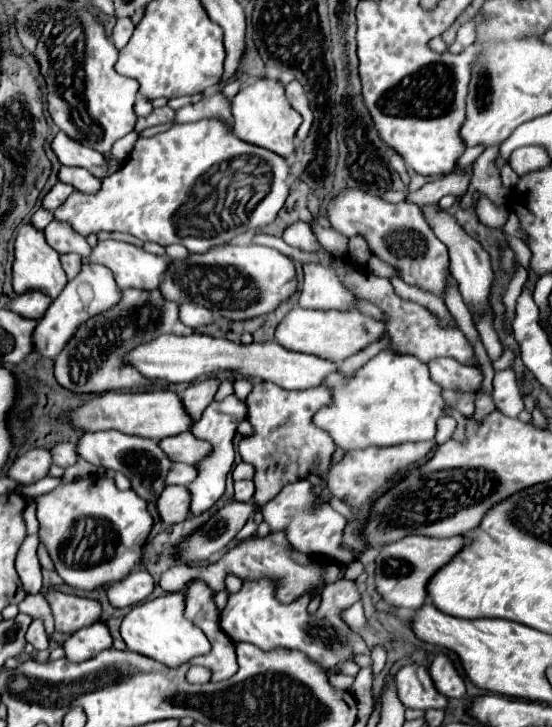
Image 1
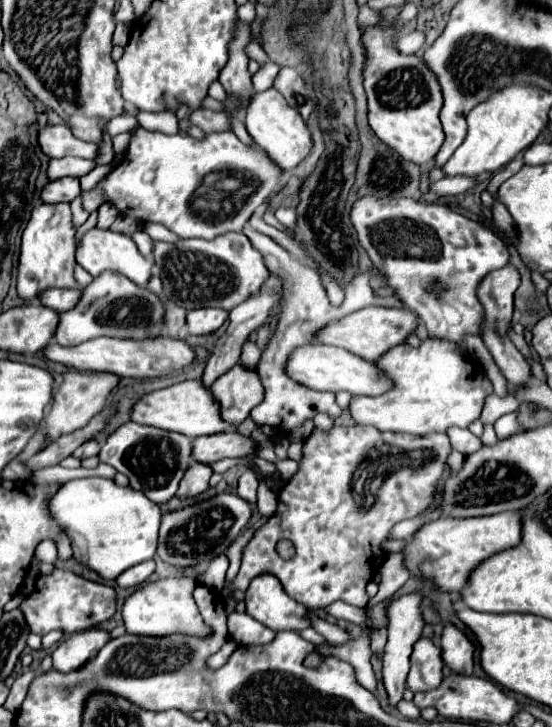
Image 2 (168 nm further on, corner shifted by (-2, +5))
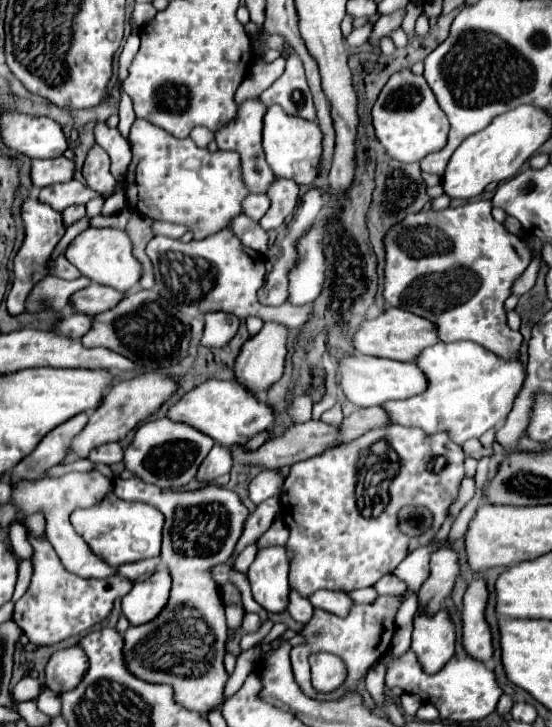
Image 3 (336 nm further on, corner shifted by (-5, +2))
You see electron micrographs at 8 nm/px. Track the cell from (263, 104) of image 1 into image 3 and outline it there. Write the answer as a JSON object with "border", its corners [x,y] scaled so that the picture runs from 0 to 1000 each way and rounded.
{"border":[[[487,146],[476,165],[476,206],[484,226],[505,245],[534,248],[538,253],[563,256],[574,245],[574,231],[582,220],[582,179],[574,168],[549,162],[531,162],[509,151],[509,146]]]}

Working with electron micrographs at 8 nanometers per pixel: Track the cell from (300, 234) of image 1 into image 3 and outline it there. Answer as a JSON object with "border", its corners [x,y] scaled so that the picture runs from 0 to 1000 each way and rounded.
{"border":[[[498,245],[487,259],[484,259],[484,272],[491,275],[491,283],[484,289],[484,294],[473,300],[473,311],[476,316],[495,316],[505,314],[516,300],[531,292],[538,283],[538,253],[531,248],[513,248],[513,245]]]}

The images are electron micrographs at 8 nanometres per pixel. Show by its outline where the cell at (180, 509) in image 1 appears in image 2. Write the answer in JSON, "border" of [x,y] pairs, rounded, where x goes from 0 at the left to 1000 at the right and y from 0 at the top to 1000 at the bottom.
{"border":[[[355,634],[351,640],[341,642],[341,648],[337,648],[337,653],[333,653],[333,659],[330,659],[319,681],[322,684],[351,684],[351,681],[373,675],[384,651],[388,648],[380,645],[380,640],[370,640],[370,637]]]}

